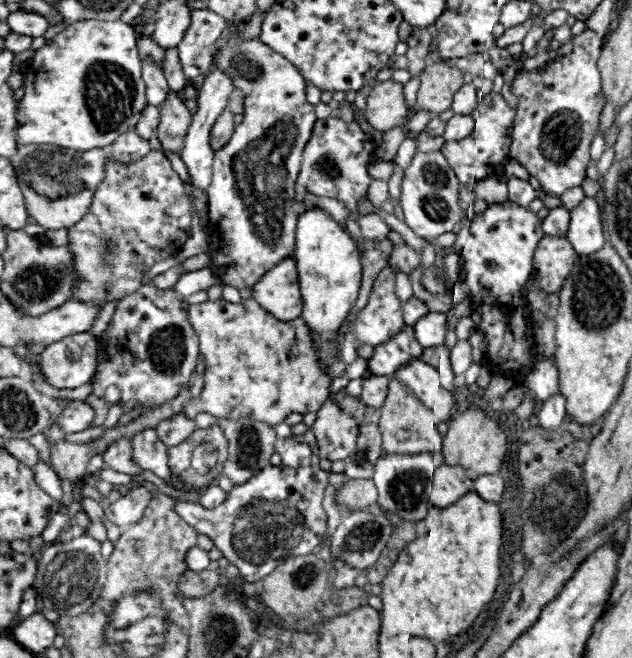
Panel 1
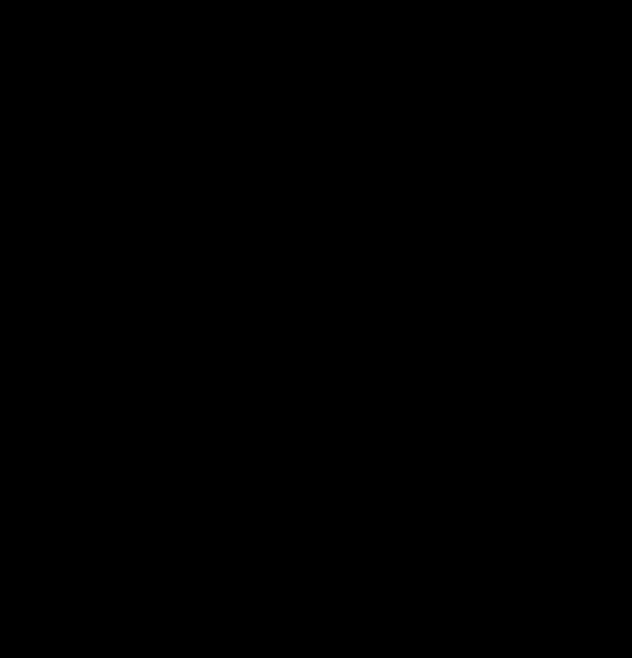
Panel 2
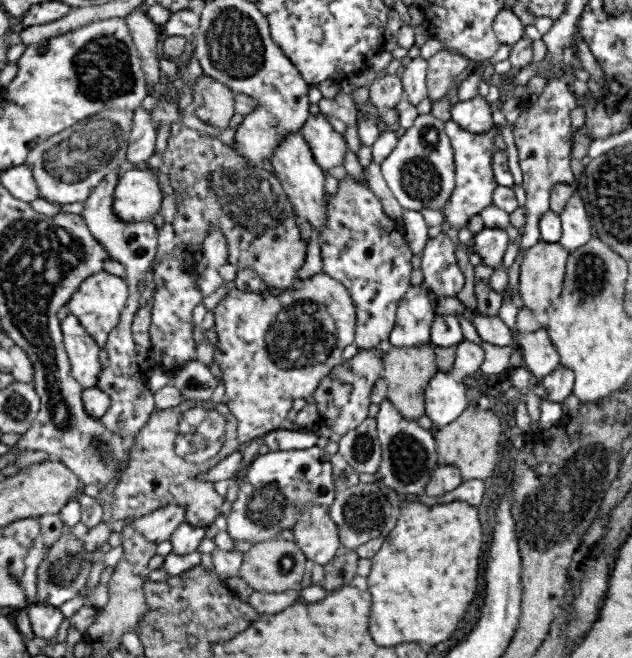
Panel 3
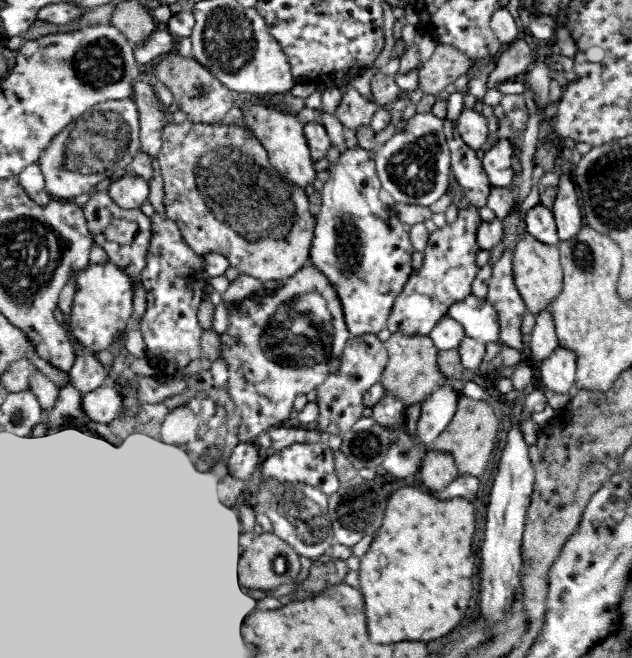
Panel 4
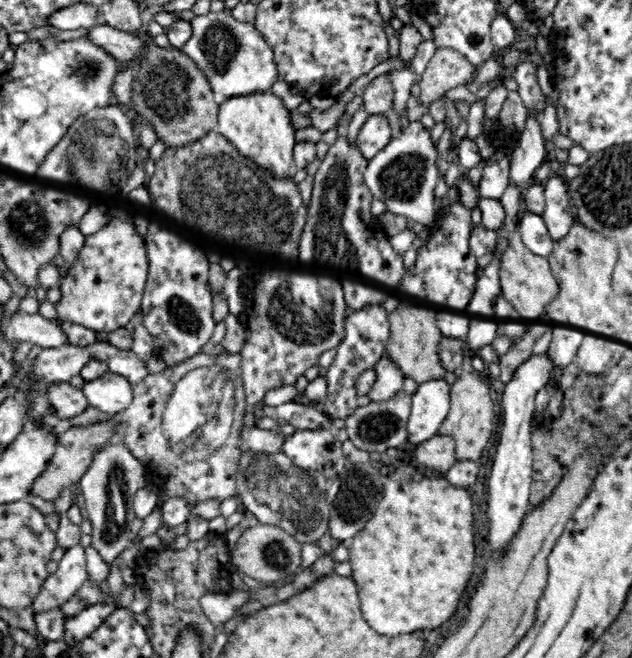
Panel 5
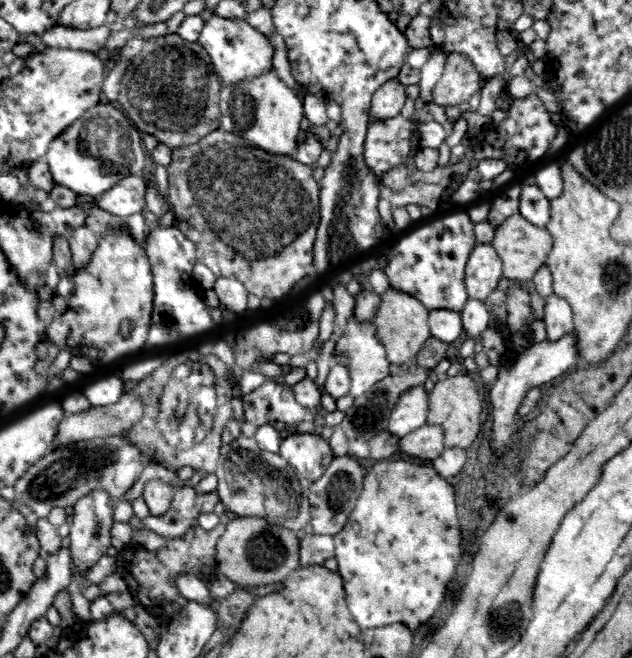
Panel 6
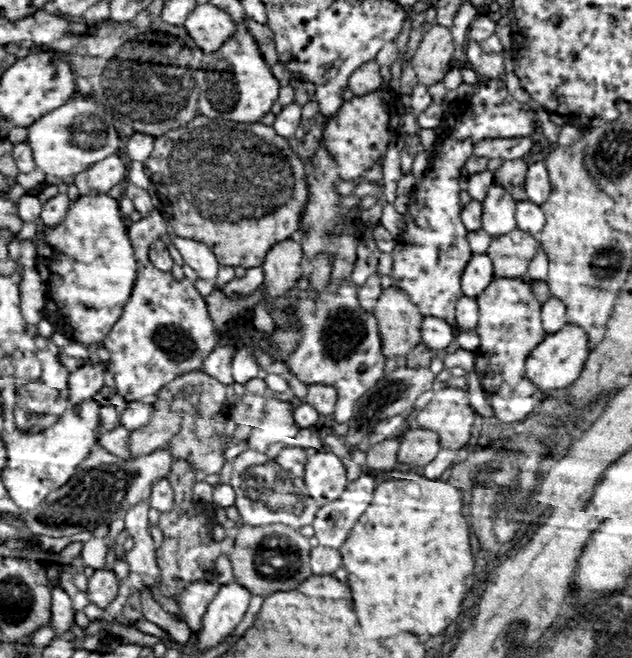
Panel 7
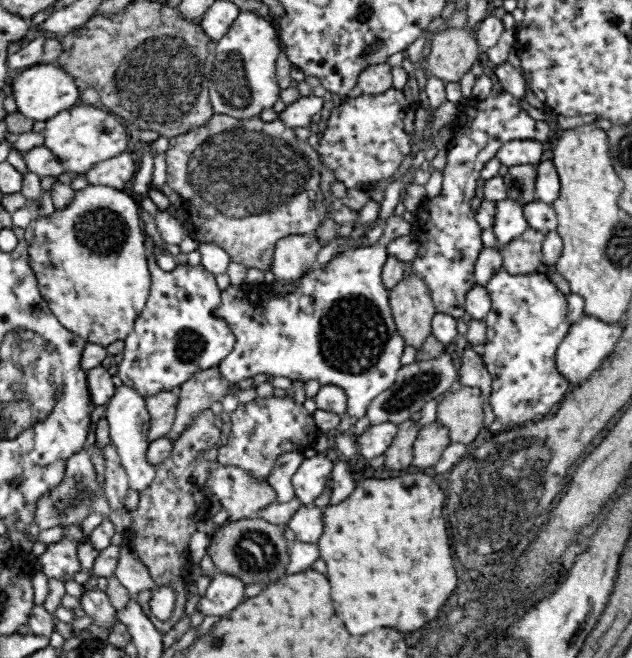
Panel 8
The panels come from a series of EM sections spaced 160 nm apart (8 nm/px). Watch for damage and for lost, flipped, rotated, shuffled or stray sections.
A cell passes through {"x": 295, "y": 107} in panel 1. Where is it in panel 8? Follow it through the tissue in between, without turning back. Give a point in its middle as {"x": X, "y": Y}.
{"x": 221, "y": 17}

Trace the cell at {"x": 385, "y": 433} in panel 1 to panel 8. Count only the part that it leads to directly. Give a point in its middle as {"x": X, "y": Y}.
{"x": 411, "y": 304}

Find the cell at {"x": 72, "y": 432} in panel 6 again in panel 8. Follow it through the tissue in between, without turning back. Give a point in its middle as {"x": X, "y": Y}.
{"x": 164, "y": 407}

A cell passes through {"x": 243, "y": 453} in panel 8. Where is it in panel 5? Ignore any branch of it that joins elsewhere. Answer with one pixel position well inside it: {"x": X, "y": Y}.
{"x": 301, "y": 417}

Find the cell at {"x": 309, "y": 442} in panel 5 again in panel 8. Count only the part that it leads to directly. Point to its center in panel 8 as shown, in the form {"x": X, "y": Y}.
{"x": 311, "y": 481}

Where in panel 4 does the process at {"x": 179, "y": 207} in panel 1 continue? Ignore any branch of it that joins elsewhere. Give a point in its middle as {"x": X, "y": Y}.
{"x": 130, "y": 192}

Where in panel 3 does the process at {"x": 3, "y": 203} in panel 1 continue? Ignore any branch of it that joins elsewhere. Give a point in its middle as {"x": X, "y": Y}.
{"x": 21, "y": 180}

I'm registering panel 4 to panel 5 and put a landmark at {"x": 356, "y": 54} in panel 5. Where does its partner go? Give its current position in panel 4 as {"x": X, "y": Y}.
{"x": 358, "y": 47}

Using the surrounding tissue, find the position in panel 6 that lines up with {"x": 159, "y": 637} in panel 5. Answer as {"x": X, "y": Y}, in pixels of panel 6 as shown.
{"x": 153, "y": 634}

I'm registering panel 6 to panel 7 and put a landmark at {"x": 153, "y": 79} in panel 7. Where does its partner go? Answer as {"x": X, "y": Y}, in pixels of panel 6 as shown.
{"x": 171, "y": 91}

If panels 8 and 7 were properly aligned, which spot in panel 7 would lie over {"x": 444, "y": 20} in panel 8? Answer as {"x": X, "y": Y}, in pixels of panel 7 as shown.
{"x": 431, "y": 18}

